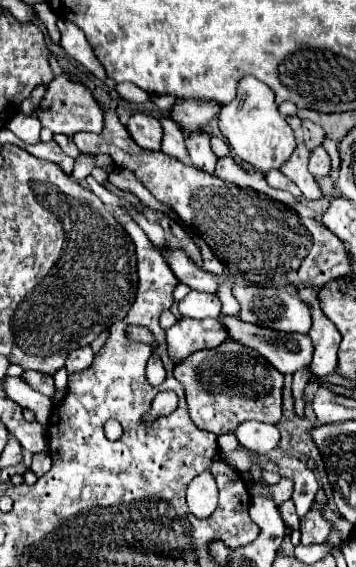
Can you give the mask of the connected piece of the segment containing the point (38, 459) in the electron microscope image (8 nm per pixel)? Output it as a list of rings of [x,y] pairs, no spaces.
[[[46,452],[44,454],[34,454],[34,458],[32,458],[32,470],[34,470],[36,476],[46,474],[50,470],[50,464],[52,464],[52,458]]]

